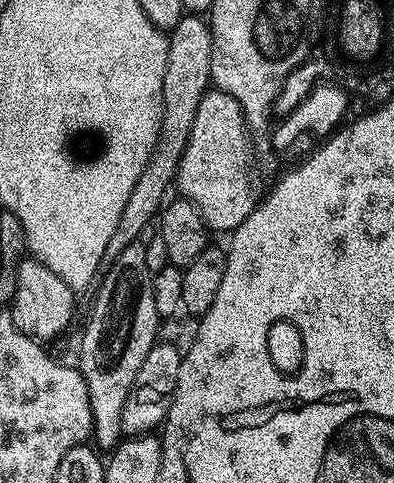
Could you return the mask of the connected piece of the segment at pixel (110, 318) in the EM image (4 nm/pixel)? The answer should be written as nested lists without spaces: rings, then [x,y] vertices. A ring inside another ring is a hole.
[[[139,241],[128,245],[112,266],[105,268],[101,276],[102,288],[94,299],[94,313],[90,317],[90,324],[82,335],[82,363],[80,370],[86,376],[86,383],[90,387],[90,408],[94,413],[93,438],[98,438],[99,448],[113,448],[122,435],[122,410],[124,401],[128,397],[130,387],[136,381],[136,373],[140,365],[144,365],[144,357],[154,348],[158,335],[160,316],[156,313],[156,301],[152,297],[152,272],[148,269],[148,261],[144,261],[146,252],[145,242]]]

